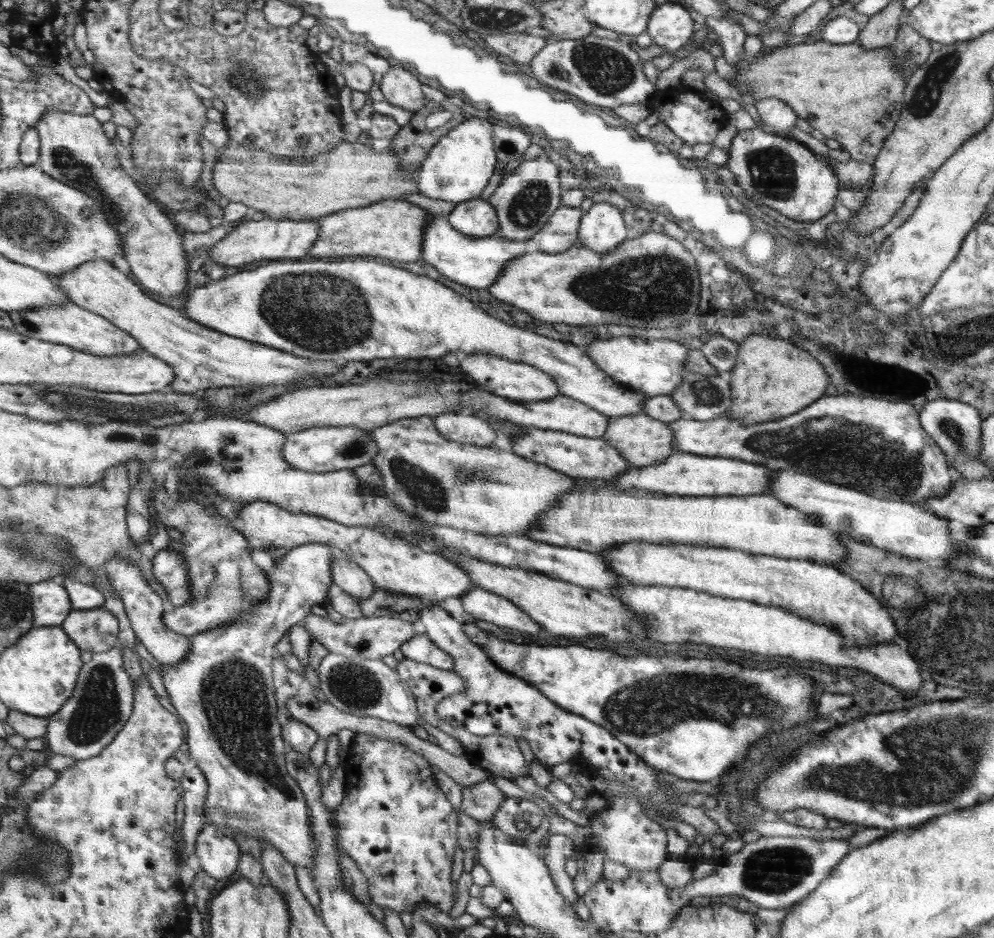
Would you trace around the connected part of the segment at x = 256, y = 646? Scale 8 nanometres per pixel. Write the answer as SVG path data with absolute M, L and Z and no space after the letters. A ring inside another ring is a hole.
M320 543L303 544L300 547L289 549L287 553L280 559L274 562L273 568L268 572L269 592L268 597L256 607L252 607L252 611L240 615L235 622L229 622L227 626L219 626L213 628L212 631L200 633L200 635L193 636L192 648L177 665L162 664L161 677L164 682L164 688L168 693L169 702L178 713L178 716L186 722L188 726L189 739L187 740L189 746L189 753L192 758L196 760L196 765L203 770L204 776L208 783L208 790L205 802L205 816L212 820L212 825L216 825L224 832L242 831L258 839L260 842L270 843L275 846L274 850L284 856L292 866L298 865L309 870L313 869L313 861L316 860L318 848L313 841L312 829L312 813L309 812L308 798L301 791L297 780L292 776L286 774L287 764L284 762L284 742L282 742L283 728L280 728L278 720L276 720L276 706L274 706L274 684L272 684L272 648L276 645L278 640L286 635L286 630L293 626L293 624L300 623L306 616L312 614L312 607L317 604L323 604L324 600L331 596L331 587L333 587L333 558L338 555L329 545Z

